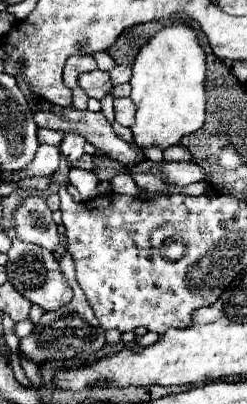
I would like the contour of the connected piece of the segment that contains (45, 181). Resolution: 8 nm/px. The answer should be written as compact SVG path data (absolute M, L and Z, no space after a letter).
M48 176L48 178L26 178L26 180L20 180L20 182L16 182L16 186L20 186L20 188L30 188L30 190L46 190L48 188L48 184L50 184L50 180L52 180L52 176Z

